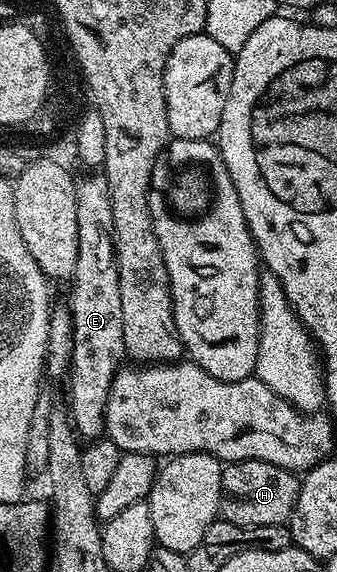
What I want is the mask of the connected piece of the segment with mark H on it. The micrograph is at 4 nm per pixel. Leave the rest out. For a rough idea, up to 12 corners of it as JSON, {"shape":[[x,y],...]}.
{"shape":[[265,460],[226,463],[222,521],[288,525],[298,473]]}

